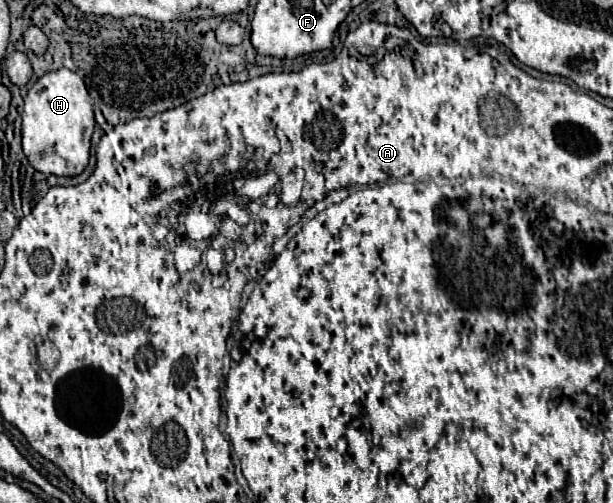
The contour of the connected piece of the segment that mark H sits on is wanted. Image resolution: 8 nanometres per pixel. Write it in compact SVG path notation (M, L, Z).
M57 69L45 73L29 89L25 97L22 117L22 149L27 161L41 173L79 175L89 161L89 147L93 135L93 101L83 79L71 69Z

